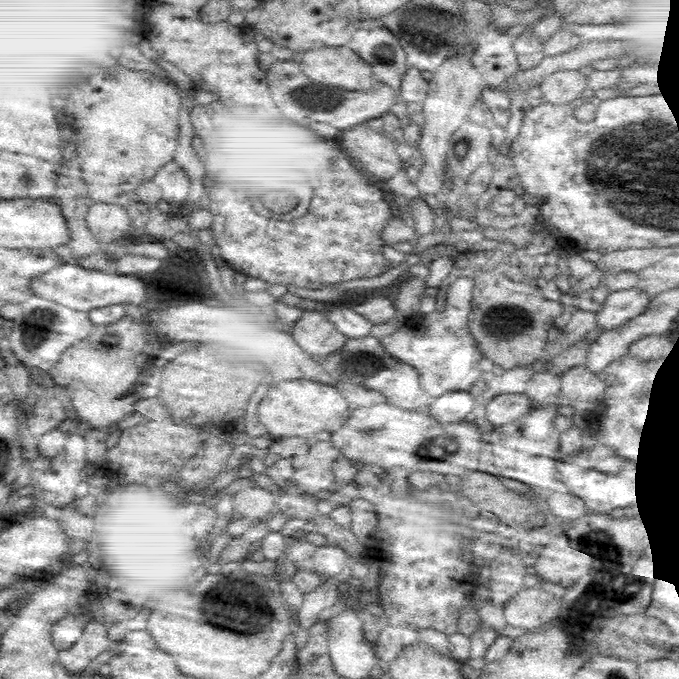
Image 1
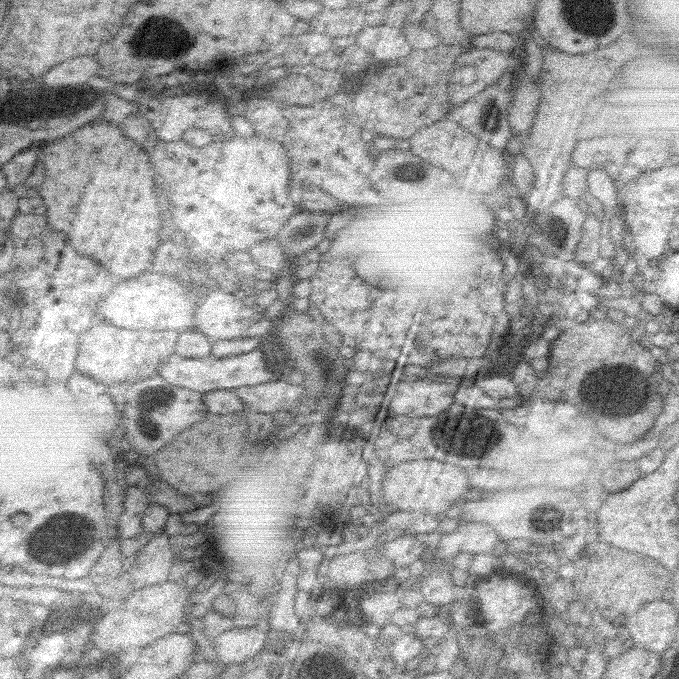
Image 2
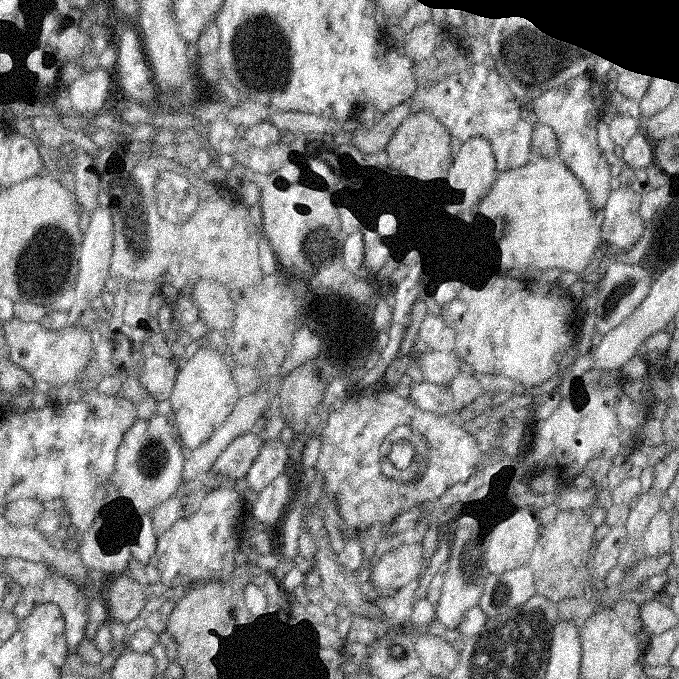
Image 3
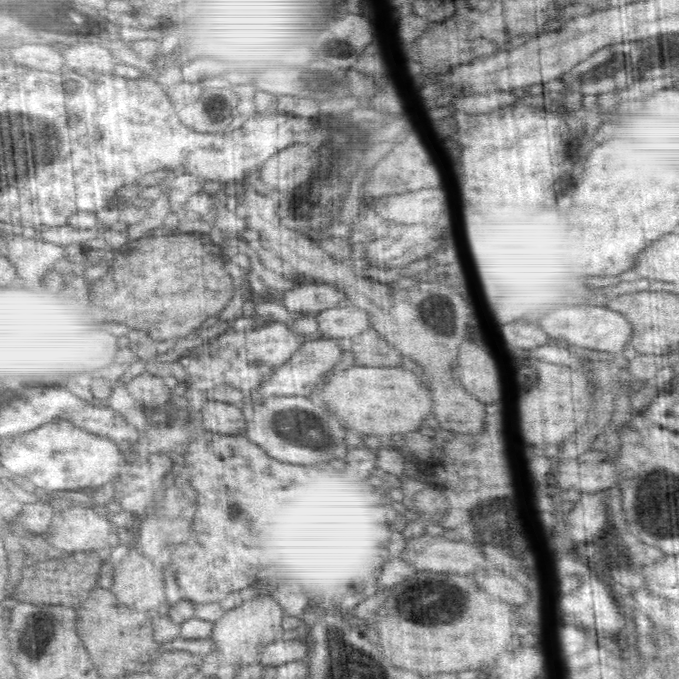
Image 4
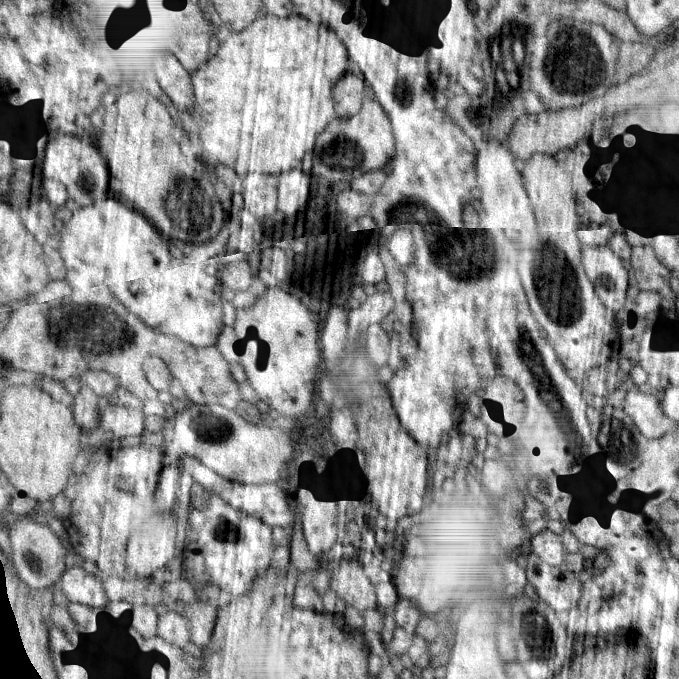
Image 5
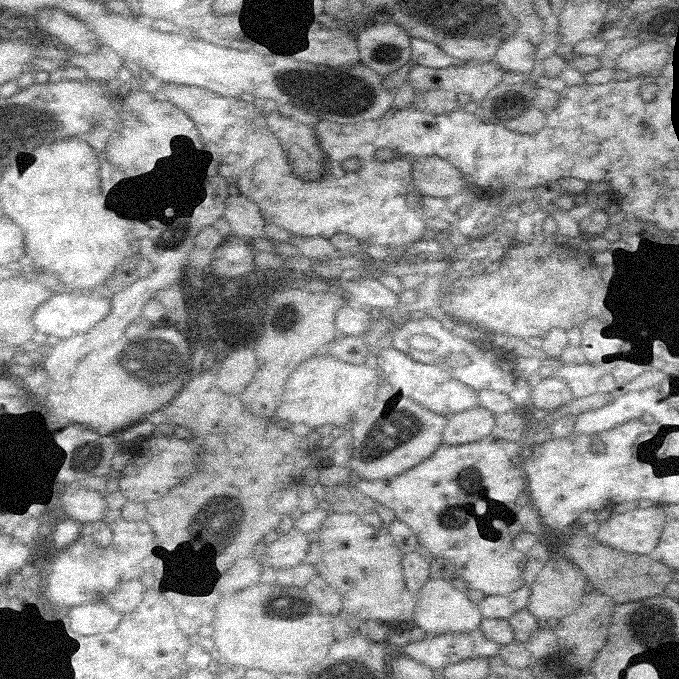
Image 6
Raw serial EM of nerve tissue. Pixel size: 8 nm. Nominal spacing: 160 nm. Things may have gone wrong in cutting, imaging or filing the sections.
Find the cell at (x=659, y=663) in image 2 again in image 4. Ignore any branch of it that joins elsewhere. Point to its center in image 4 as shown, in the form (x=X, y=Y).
(x=137, y=583)

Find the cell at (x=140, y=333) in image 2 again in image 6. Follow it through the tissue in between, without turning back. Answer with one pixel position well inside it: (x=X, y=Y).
(x=4, y=312)

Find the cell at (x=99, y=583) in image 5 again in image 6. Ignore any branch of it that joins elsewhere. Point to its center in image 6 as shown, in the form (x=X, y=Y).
(x=435, y=653)

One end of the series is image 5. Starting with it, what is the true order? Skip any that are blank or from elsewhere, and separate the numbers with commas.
5, 6, 4, 3, 1, 2

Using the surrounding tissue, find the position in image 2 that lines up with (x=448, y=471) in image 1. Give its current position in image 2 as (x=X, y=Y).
(x=562, y=540)

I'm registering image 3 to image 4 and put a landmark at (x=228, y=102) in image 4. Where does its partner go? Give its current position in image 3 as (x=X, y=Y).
(x=416, y=653)

